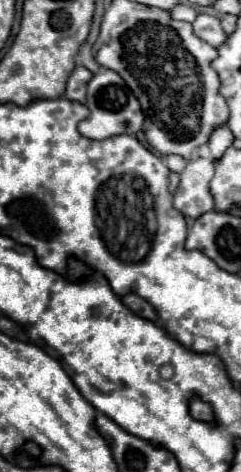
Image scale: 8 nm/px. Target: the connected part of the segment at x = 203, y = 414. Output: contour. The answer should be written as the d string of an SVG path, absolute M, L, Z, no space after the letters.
M194 395L194 397L190 399L188 409L190 409L190 415L192 415L194 419L204 421L204 423L214 423L214 411L212 411L210 403L202 401L198 395Z

